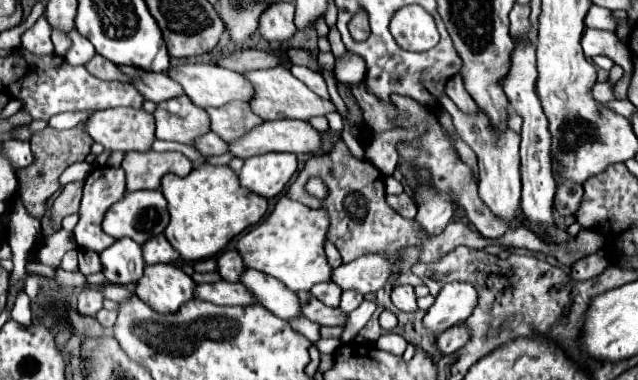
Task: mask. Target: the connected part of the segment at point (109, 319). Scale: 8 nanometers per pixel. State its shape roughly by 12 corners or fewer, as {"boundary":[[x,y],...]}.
{"boundary":[[101,309],[95,317],[107,331],[113,329],[117,311]]}

